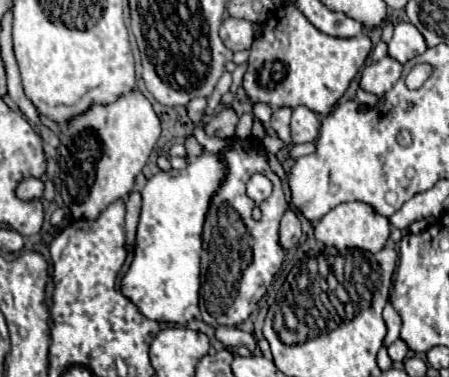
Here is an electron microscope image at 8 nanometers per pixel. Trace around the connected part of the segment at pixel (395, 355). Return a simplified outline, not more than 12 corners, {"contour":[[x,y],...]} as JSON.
{"contour":[[401,339],[387,347],[393,361],[403,361],[407,345]]}

